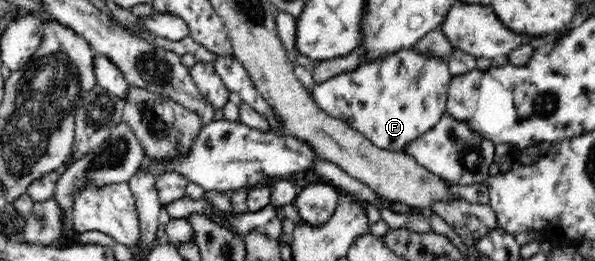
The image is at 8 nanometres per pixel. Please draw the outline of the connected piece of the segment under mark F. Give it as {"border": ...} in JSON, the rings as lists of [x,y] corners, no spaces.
{"border":[[[411,48],[378,62],[364,64],[327,83],[313,85],[309,90],[317,105],[330,116],[345,121],[376,147],[398,152],[405,151],[412,141],[434,129],[447,114],[452,79],[447,57],[419,53]]]}

